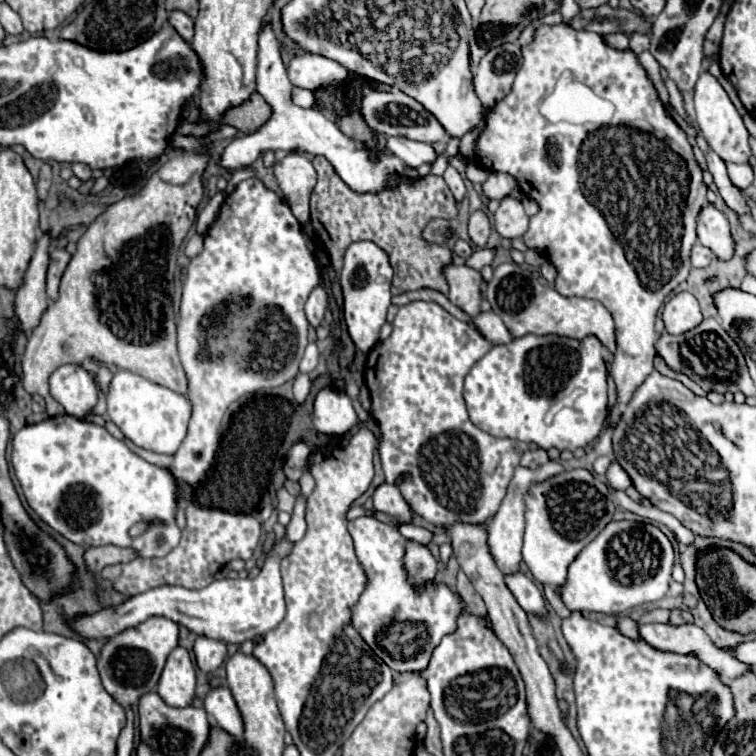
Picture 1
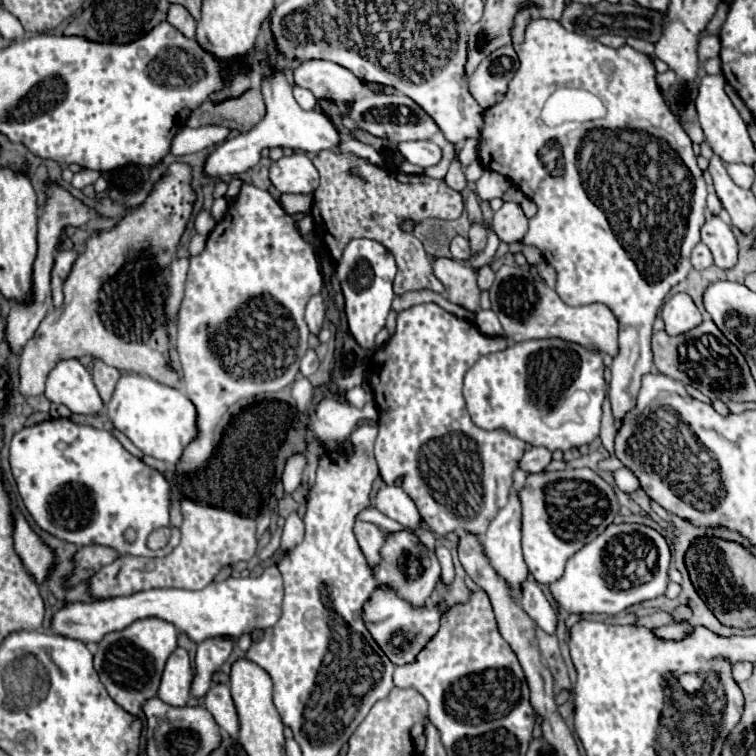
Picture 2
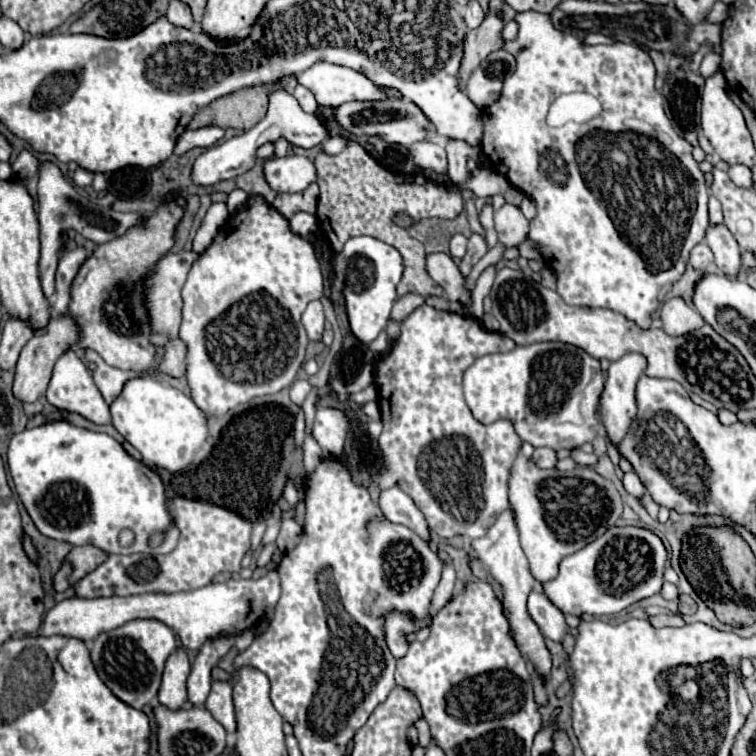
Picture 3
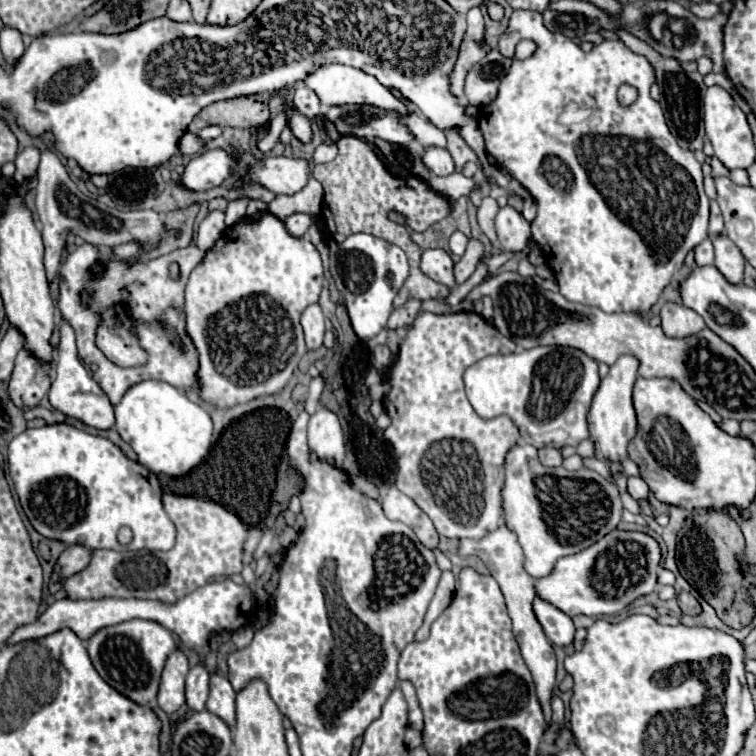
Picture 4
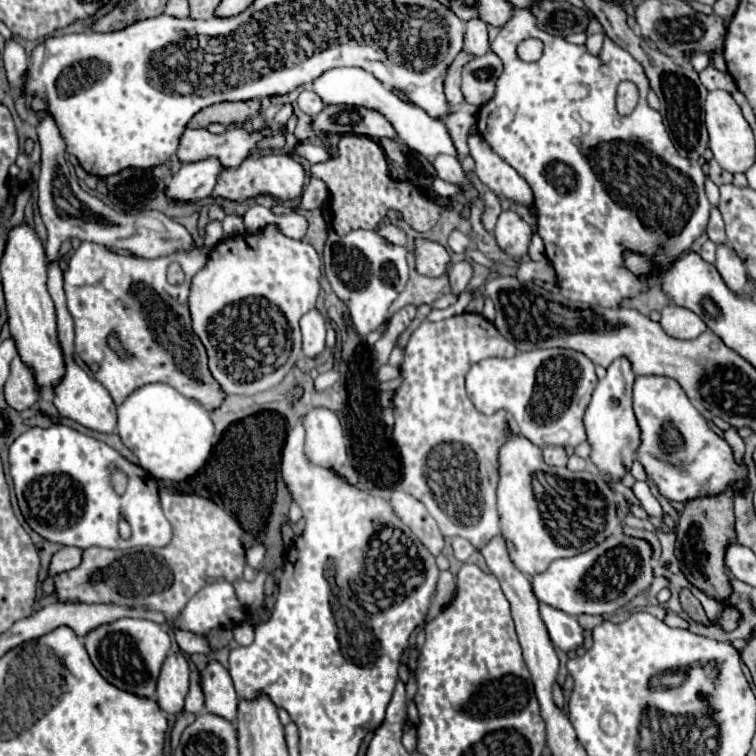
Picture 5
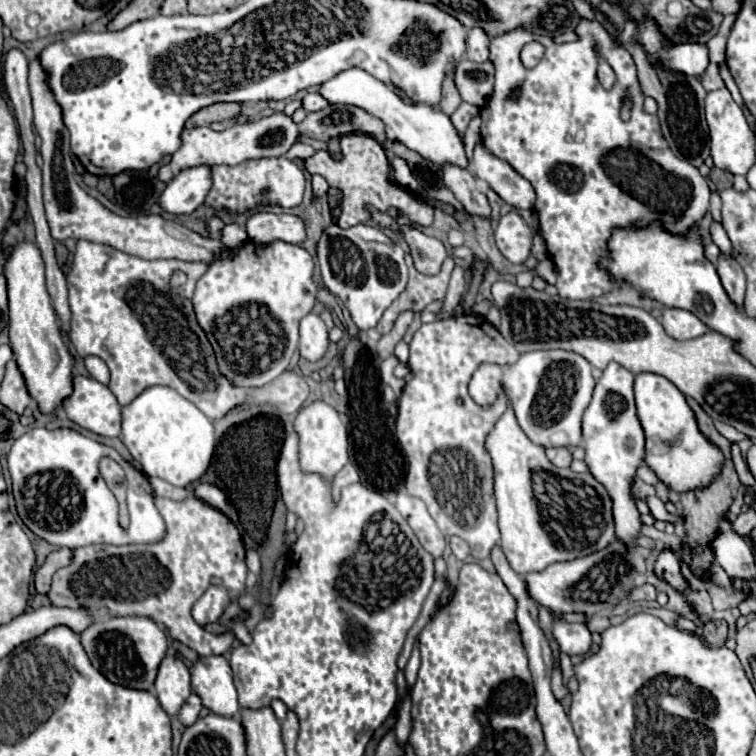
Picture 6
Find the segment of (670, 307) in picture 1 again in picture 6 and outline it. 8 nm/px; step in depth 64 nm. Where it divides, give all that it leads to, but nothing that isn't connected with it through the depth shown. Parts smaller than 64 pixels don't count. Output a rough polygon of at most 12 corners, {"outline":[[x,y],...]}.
{"outline":[[664,308],[664,330],[676,340],[706,334],[708,326],[688,310]]}

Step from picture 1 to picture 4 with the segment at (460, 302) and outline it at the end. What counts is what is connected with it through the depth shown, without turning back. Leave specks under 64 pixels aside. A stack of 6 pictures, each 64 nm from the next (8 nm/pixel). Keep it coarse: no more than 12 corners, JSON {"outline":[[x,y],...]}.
{"outline":[[424,250],[422,272],[434,282],[456,288],[448,252]]}

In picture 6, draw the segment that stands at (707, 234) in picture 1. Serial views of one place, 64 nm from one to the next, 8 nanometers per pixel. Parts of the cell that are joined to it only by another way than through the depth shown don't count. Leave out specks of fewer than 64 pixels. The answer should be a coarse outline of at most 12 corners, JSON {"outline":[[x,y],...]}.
{"outline":[[720,254],[722,286],[732,302],[742,306],[746,276],[732,256]]}

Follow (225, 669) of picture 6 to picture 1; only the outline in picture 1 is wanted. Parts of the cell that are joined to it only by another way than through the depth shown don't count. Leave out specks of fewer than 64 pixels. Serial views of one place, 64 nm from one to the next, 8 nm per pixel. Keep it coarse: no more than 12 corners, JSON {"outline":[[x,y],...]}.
{"outline":[[226,686],[204,698],[210,720],[242,738],[244,720]]}

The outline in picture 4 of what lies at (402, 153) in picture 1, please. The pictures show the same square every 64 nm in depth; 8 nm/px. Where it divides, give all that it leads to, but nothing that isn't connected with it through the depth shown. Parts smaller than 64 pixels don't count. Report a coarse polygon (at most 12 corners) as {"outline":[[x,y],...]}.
{"outline":[[426,146],[422,162],[436,176],[454,172],[446,148]]}

